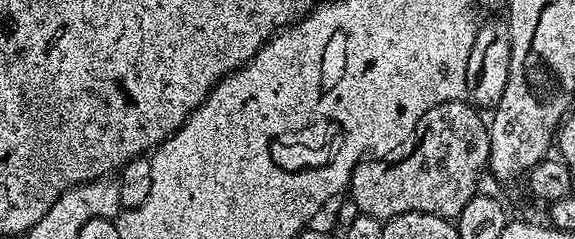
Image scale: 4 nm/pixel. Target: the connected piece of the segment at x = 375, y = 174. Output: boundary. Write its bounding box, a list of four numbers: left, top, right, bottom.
[347,100,489,220]

